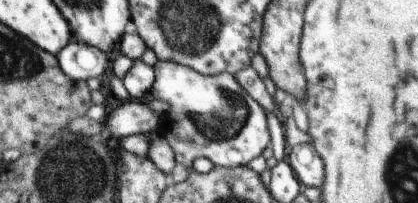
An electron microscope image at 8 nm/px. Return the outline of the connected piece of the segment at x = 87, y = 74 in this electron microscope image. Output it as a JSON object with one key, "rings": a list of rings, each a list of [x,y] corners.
{"rings":[[[72,40],[67,47],[56,54],[63,71],[72,80],[88,80],[102,76],[109,67],[108,55],[99,48]]]}

